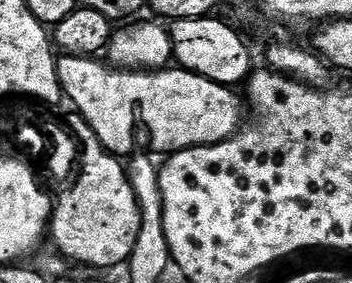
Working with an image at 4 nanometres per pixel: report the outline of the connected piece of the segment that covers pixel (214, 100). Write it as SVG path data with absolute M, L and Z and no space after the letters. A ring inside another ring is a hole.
M69 54L59 55L57 61L65 99L74 103L81 119L113 156L126 158L135 151L134 139L141 124L150 135L155 153L173 154L185 148L224 142L243 123L244 104L240 96L238 101L233 87L217 84L185 68L127 70L106 62L101 64L98 58Z

